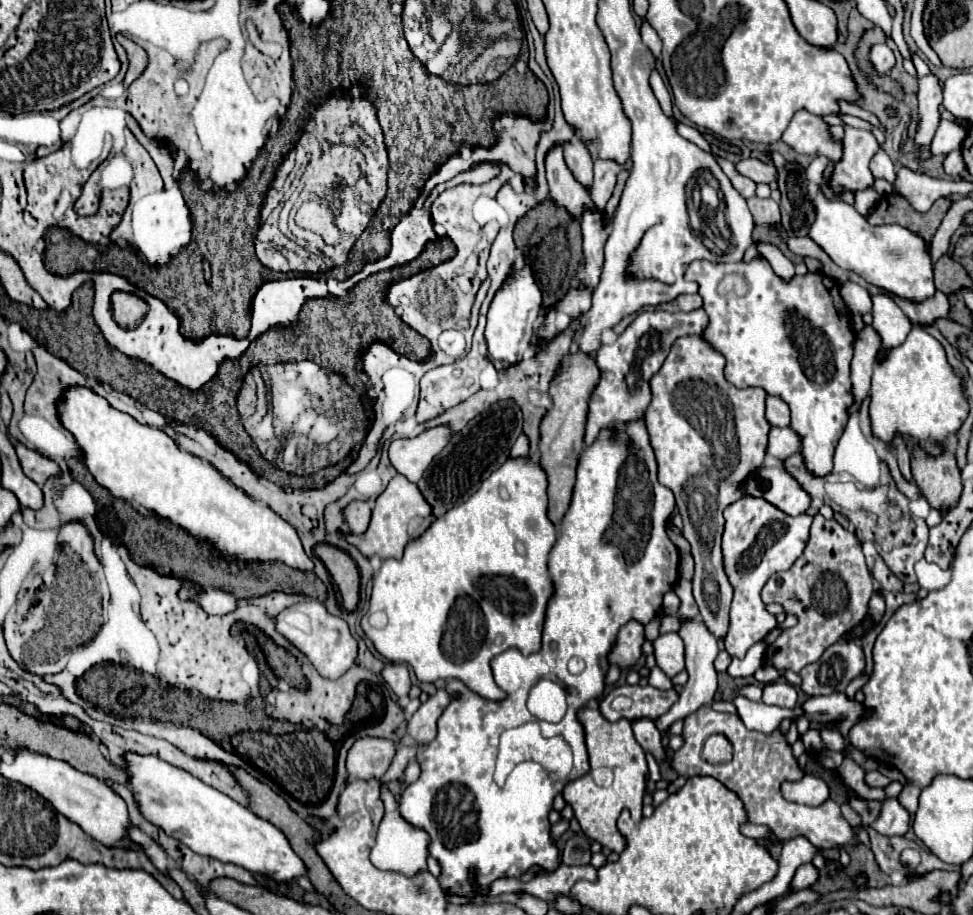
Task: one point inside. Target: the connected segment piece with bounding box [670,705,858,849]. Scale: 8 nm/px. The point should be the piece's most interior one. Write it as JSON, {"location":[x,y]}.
{"location":[760,764]}

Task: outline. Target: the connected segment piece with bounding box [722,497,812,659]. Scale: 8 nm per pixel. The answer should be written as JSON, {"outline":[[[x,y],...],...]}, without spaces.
{"outline":[[[742,497],[724,511],[724,519],[726,519],[726,529],[722,539],[722,553],[728,577],[732,579],[734,585],[726,651],[732,657],[742,659],[754,643],[762,641],[776,627],[776,617],[766,611],[760,599],[760,591],[774,573],[792,567],[792,563],[802,555],[810,537],[812,517],[806,513],[790,517],[762,499]]]}

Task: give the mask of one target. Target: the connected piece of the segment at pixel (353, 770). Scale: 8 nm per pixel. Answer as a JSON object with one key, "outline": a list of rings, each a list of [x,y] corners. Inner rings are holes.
{"outline":[[[360,737],[348,753],[348,775],[352,779],[380,779],[396,755],[396,743],[376,737]]]}

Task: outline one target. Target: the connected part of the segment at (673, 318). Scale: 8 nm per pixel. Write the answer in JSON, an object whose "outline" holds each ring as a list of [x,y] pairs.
{"outline":[[[704,309],[690,313],[668,313],[668,311],[642,311],[626,331],[612,345],[604,345],[596,353],[596,363],[602,373],[590,397],[590,411],[586,423],[586,445],[590,445],[598,429],[616,427],[624,429],[626,421],[640,419],[650,403],[650,377],[662,367],[672,343],[688,333],[702,333],[708,327],[708,315]]]}

